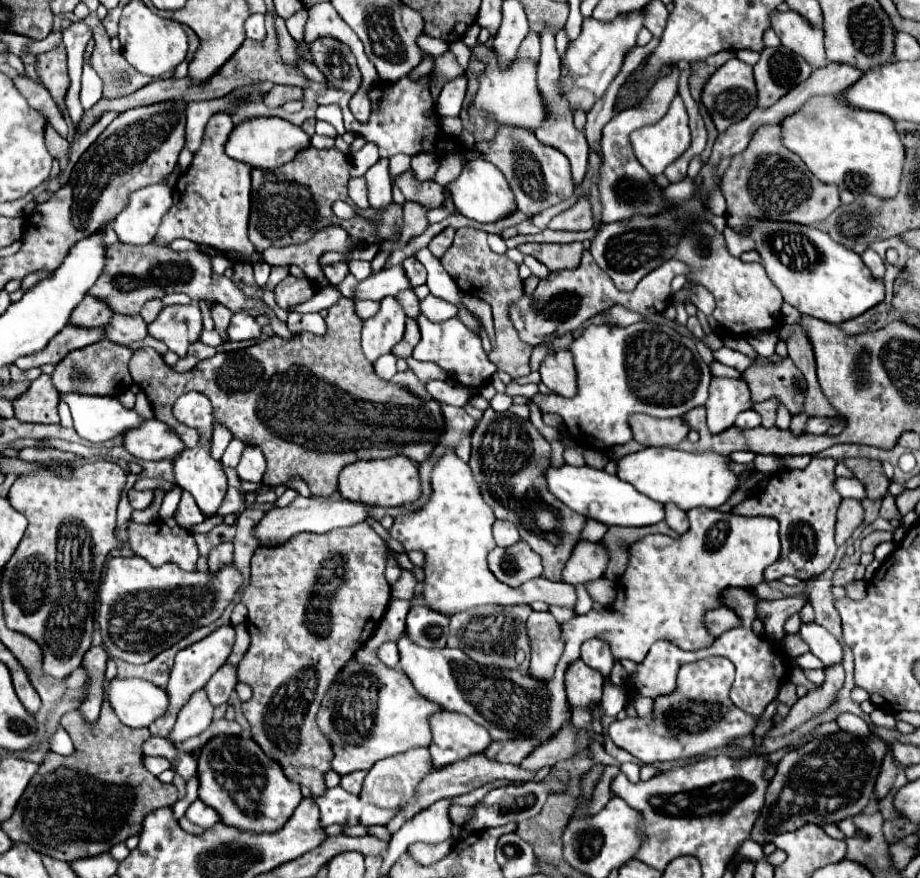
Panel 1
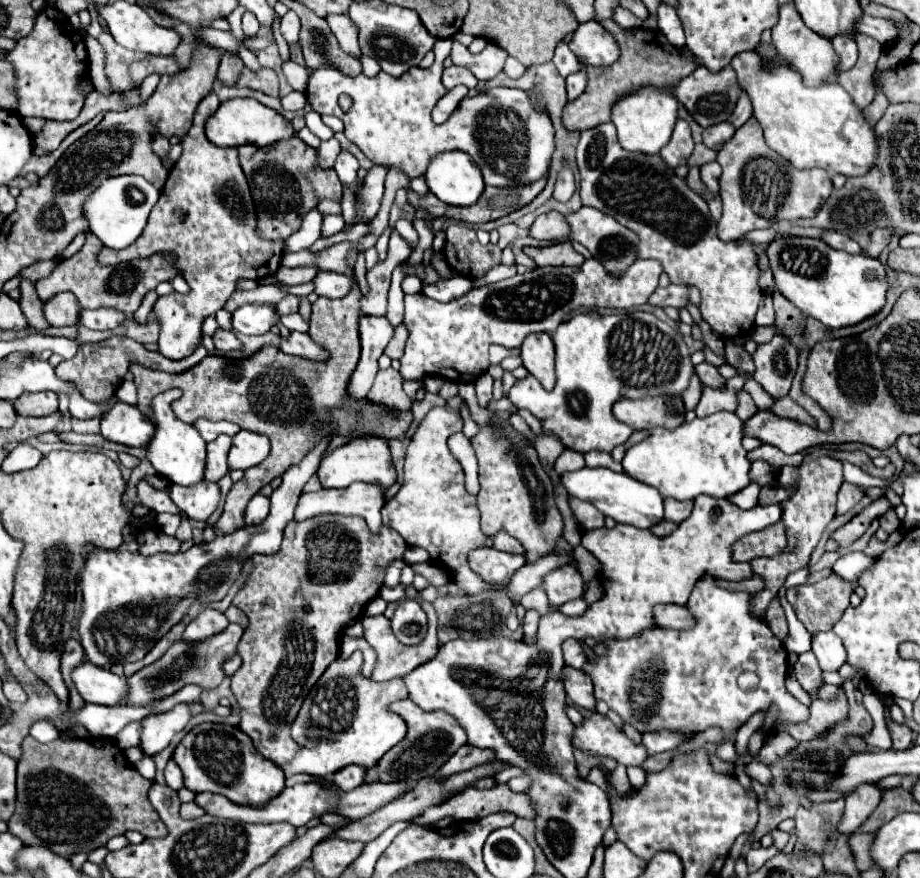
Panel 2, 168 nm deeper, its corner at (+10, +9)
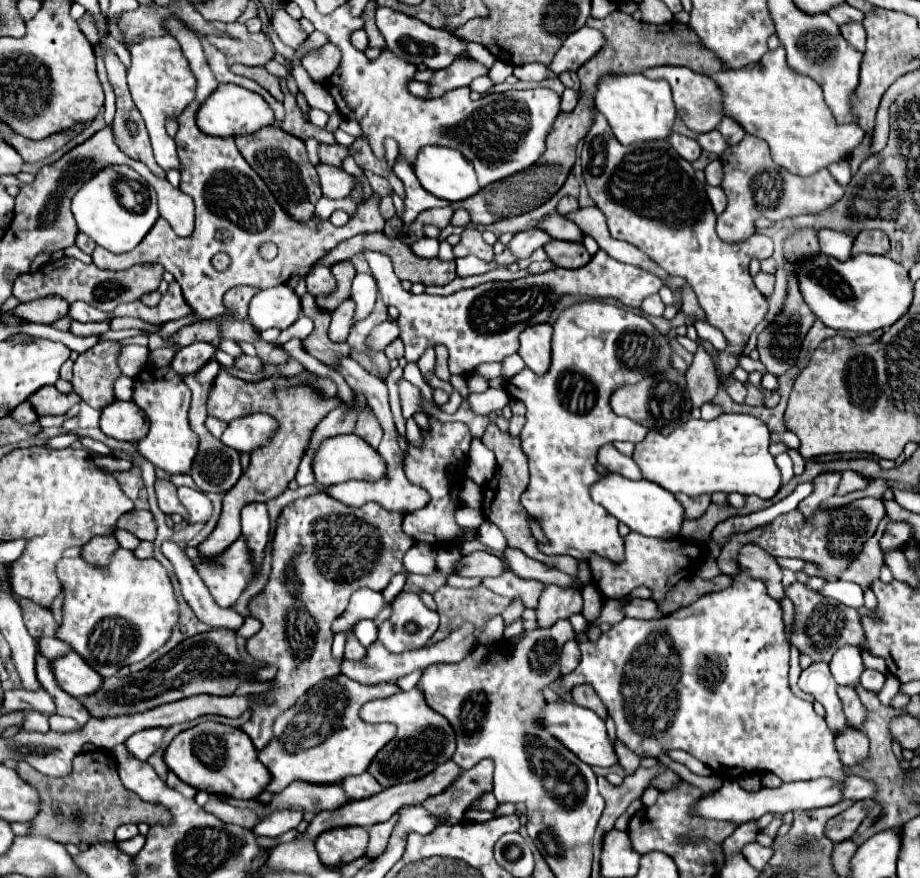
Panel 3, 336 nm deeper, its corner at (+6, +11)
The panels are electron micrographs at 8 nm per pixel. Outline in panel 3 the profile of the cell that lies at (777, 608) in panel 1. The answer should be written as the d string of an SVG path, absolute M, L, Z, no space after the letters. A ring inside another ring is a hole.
M794 582L792 586L786 588L786 596L794 602L794 632L792 632L792 646L796 646L800 652L806 652L812 656L814 662L830 662L832 654L844 646L860 646L864 642L862 626L860 626L860 616L854 608L838 604L836 600L828 600L822 596L818 590L808 588L806 584Z

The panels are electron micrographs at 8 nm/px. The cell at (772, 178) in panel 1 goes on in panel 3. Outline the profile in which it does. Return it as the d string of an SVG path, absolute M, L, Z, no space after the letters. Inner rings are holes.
M746 134L740 144L728 148L720 156L720 160L724 166L722 190L728 196L728 206L718 216L716 230L724 242L740 242L752 236L756 232L758 218L778 222L788 216L818 214L844 196L844 188L830 176L828 170L820 170L806 178L792 176L792 172L784 172L784 168L774 164L768 144L752 134Z

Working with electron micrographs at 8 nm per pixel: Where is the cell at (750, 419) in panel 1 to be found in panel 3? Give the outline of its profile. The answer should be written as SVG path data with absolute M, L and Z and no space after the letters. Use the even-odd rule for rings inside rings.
M722 414L716 420L694 420L690 418L676 430L672 430L668 436L648 430L646 438L636 444L632 458L636 460L638 468L642 470L642 478L666 488L672 494L684 492L688 496L700 496L700 494L712 494L712 492L738 492L744 496L760 496L760 498L772 498L780 488L780 472L774 464L774 458L768 452L770 440L768 440L768 428L762 420L748 416L748 414Z

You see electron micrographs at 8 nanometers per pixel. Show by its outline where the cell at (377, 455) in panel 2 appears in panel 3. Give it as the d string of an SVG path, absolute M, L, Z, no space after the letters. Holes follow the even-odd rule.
M356 434L326 438L314 456L312 468L316 474L316 482L320 482L322 486L332 486L348 480L380 480L386 472L384 458L378 454L378 450L366 444L366 440Z

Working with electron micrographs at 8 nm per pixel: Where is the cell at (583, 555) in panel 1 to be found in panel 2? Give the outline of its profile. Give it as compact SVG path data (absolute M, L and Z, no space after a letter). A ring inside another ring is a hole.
M570 564L552 570L544 578L542 586L548 594L550 610L558 610L562 604L566 604L570 600L576 600L584 594L584 580L582 580L580 572Z

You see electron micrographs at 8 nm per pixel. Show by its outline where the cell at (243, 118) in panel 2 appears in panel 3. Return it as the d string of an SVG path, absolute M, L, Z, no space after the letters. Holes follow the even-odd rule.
M222 84L200 106L196 122L206 134L234 138L234 136L244 136L244 134L250 134L250 132L258 132L264 126L272 126L276 120L274 120L272 108L268 106L268 102L260 94L250 92L246 88L240 88L240 86L234 86L234 84Z

